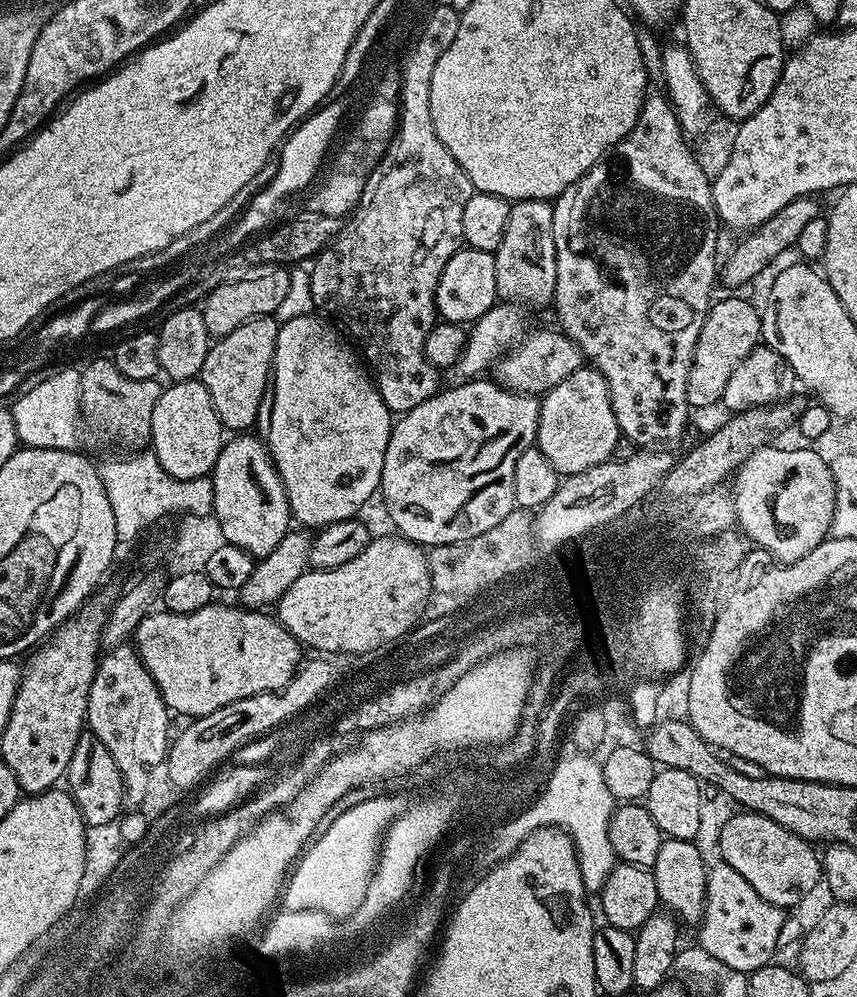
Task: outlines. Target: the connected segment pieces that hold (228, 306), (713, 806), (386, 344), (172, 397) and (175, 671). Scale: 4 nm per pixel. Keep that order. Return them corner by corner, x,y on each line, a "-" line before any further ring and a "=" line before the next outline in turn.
258,264
243,269
235,278
228,278
204,296
202,311
209,337
219,338
238,330
255,316
272,316
282,305
290,288
289,269
279,264
=
713,793
699,808
698,832
693,840
707,870
707,900
704,903
703,918
698,926
698,946
722,962
734,972
751,974
773,961
775,950
779,949
779,936
786,917
785,909
772,905
758,895
758,892
744,880
737,870
725,862
720,854
719,838
724,824
730,820
735,809
733,799
724,793
=
448,2
442,4
441,8
432,8
432,24
408,62
398,127
380,160
380,173
374,180
376,189
371,189
370,195
355,213
356,220
355,216
349,219
343,231
311,261
312,266
310,264
309,286
315,307
335,321
358,348
360,343
363,363
374,377
382,402
386,402
393,414
403,414
414,410
414,406
422,406
422,402
436,395
441,387
441,373
424,353
426,334
430,334
432,325
437,323
436,287
446,262
450,262
450,258
462,247
462,210
466,210
466,202
470,202
474,191
466,170
462,170
454,154
446,150
430,118
430,78
438,58
442,58
450,42
454,42
460,25
460,16
452,16
451,5
=
178,380
161,391
158,402
154,402
150,448
168,476
193,482
207,477
218,462
225,443
226,429
220,423
214,402
210,402
210,393
201,380
=
213,602
202,606
202,610
194,610
194,614
174,614
167,610
153,610
148,616
142,618
134,633
134,647
136,653
140,656
140,661
148,667
148,673
154,678
154,682
158,686
158,690
162,694
162,698
166,702
166,706
173,713
176,712
180,716
188,716
187,718
195,718
198,716
209,716
214,714
214,710
218,710
222,706
226,706
230,702
238,702
242,698
250,698
257,696
259,692
279,692
285,688
292,680
292,675
302,663
302,645
296,641
284,627
281,626
275,615
269,614
264,610
249,610
243,606
235,606
231,608
228,604
219,604

